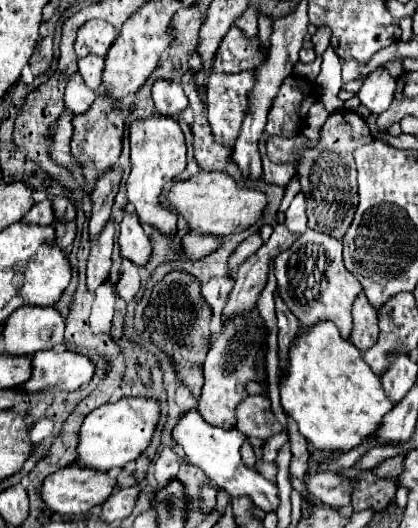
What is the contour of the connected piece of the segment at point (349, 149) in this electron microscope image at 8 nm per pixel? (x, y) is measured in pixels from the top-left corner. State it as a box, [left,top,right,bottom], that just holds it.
[267,110,373,238]

